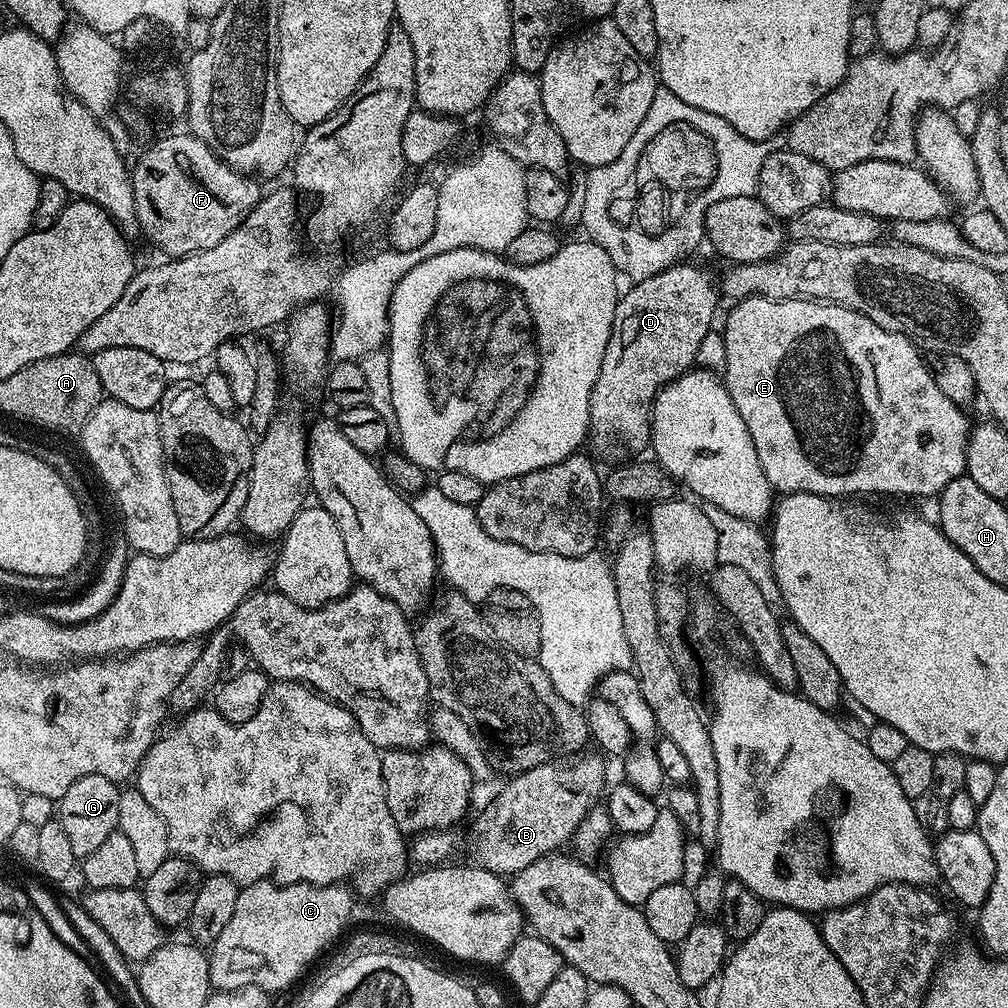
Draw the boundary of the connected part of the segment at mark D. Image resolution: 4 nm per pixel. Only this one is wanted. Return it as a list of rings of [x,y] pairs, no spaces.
[[[688,263],[671,264],[650,278],[635,281],[631,285],[632,289],[617,299],[610,342],[606,342],[606,354],[602,354],[602,368],[590,394],[588,411],[590,440],[600,448],[616,448],[621,444],[632,452],[640,452],[649,447],[652,439],[653,400],[661,388],[696,364],[698,345],[708,332],[713,331],[712,319],[716,316],[716,303],[722,300],[717,277],[715,280],[706,269]]]

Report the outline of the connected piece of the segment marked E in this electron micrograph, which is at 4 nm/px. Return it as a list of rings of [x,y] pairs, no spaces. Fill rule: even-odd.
[[[748,296],[745,300],[731,305],[728,317],[724,320],[722,331],[726,342],[726,370],[722,379],[730,398],[754,438],[754,450],[758,450],[758,462],[766,474],[766,482],[777,493],[805,492],[819,496],[852,498],[855,492],[885,492],[888,496],[932,496],[939,497],[940,491],[954,478],[965,475],[966,450],[970,423],[964,417],[965,409],[950,402],[942,390],[938,390],[928,369],[921,349],[908,337],[878,326],[861,312],[855,312],[841,304],[829,304],[823,300],[775,300],[765,296]]]

